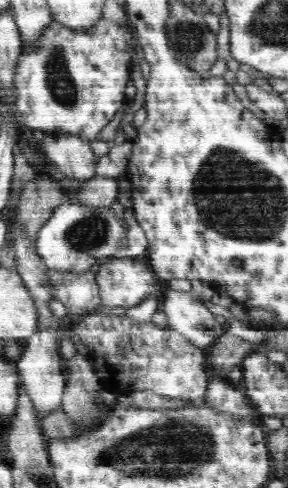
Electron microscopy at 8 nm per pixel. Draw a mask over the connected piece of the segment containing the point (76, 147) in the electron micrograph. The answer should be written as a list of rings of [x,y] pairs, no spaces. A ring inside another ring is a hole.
[[[46,134],[39,147],[40,155],[58,166],[62,175],[81,184],[96,176],[98,156],[91,145],[77,136]]]

